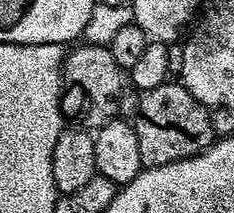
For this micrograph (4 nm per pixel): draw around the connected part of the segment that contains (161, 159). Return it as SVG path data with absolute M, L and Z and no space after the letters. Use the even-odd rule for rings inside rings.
M167 80L140 93L140 108L132 119L136 140L140 140L143 167L163 166L204 152L216 141L212 132L210 110L181 81Z

